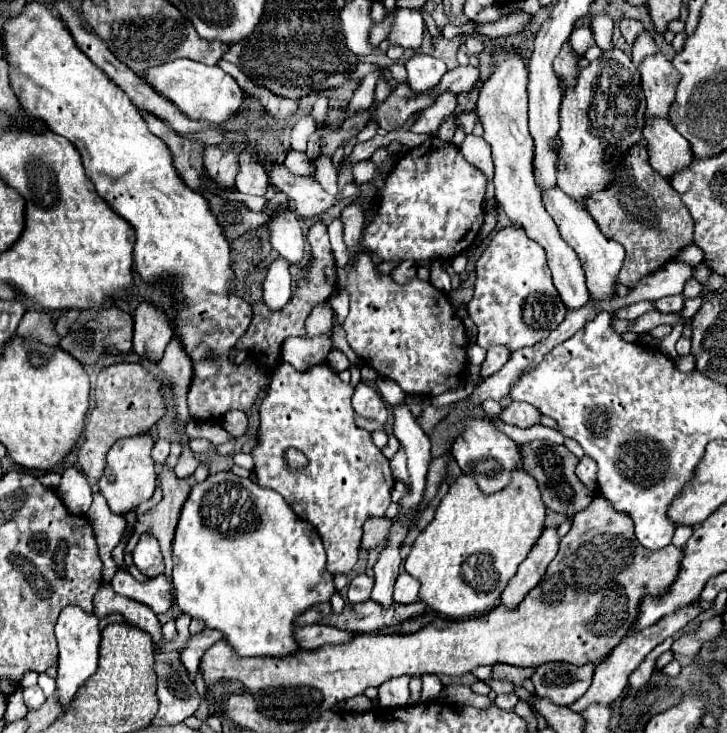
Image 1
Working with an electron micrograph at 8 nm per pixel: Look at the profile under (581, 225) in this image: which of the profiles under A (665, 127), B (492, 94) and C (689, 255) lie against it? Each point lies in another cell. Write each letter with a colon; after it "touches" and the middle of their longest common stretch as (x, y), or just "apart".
A: apart
B: touches (566, 242)
C: apart

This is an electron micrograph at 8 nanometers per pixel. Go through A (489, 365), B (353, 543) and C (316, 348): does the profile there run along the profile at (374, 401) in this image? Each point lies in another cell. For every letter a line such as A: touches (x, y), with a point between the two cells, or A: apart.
A: apart
B: touches (351, 402)
C: apart

